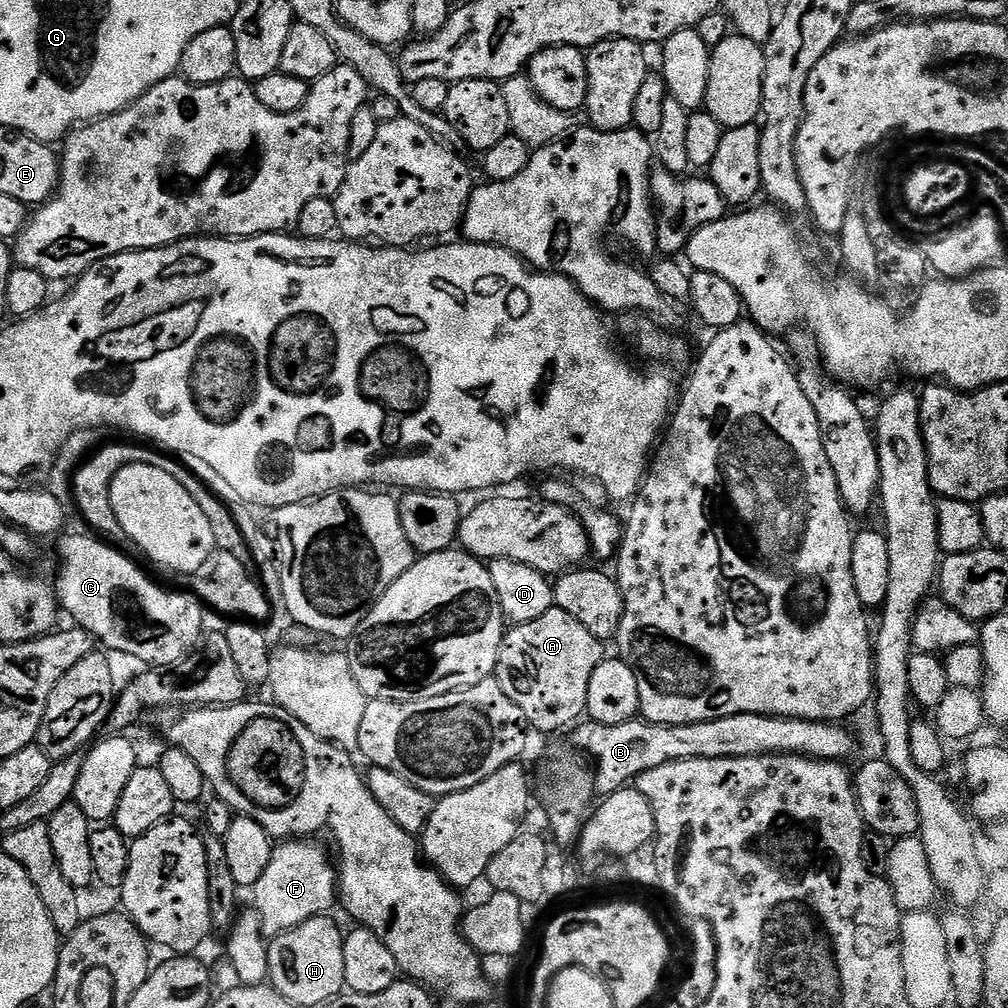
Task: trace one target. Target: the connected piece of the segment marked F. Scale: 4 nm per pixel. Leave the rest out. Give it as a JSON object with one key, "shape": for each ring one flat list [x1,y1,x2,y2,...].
{"shape":[[288,838,277,843,272,849,270,863,266,865,266,871,262,878,258,878,254,889,256,903,254,909,260,916,261,930,265,937,275,938,282,932,289,932,294,926,306,922,315,916,331,913,332,907,338,904,338,868,328,857,328,852,316,841,316,838]]}

